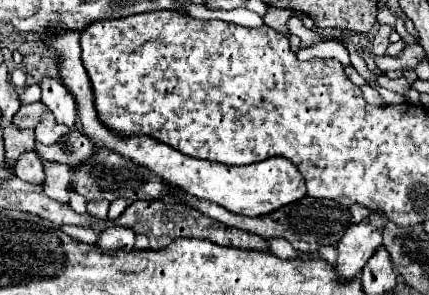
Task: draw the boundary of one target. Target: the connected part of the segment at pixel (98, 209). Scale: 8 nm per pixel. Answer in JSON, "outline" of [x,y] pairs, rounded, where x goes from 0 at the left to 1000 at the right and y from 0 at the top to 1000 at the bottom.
{"outline":[[[207,678],[203,685],[203,719],[226,739],[249,739],[249,705],[254,705],[249,678]]]}

